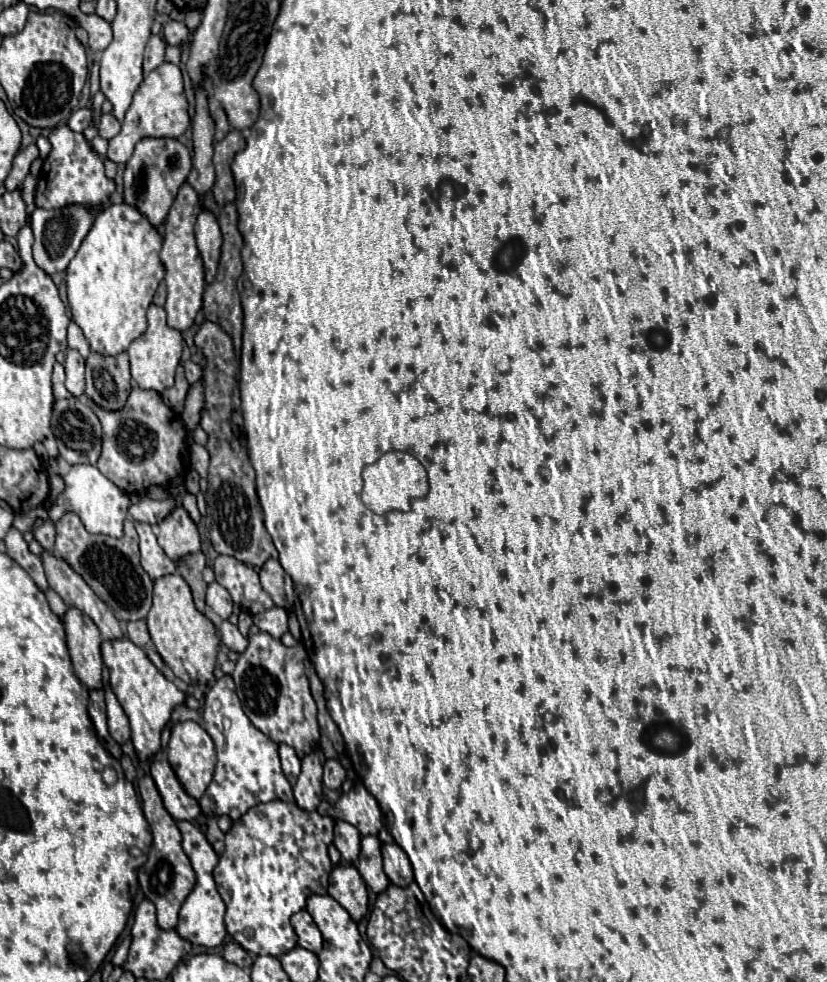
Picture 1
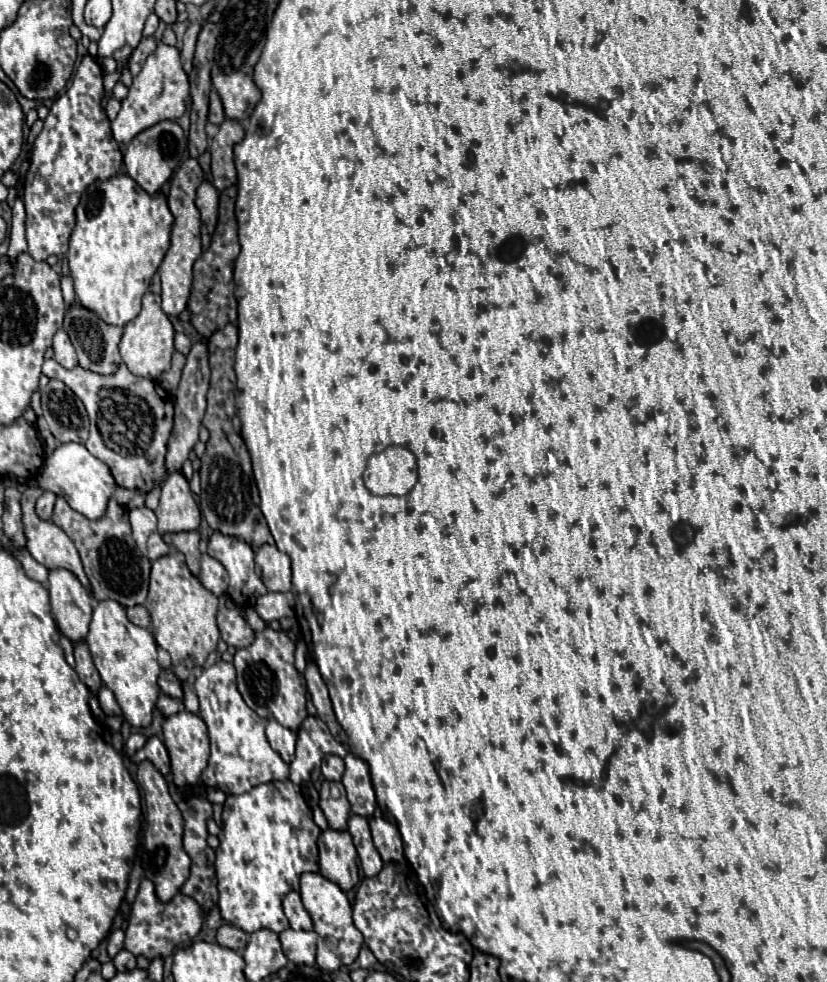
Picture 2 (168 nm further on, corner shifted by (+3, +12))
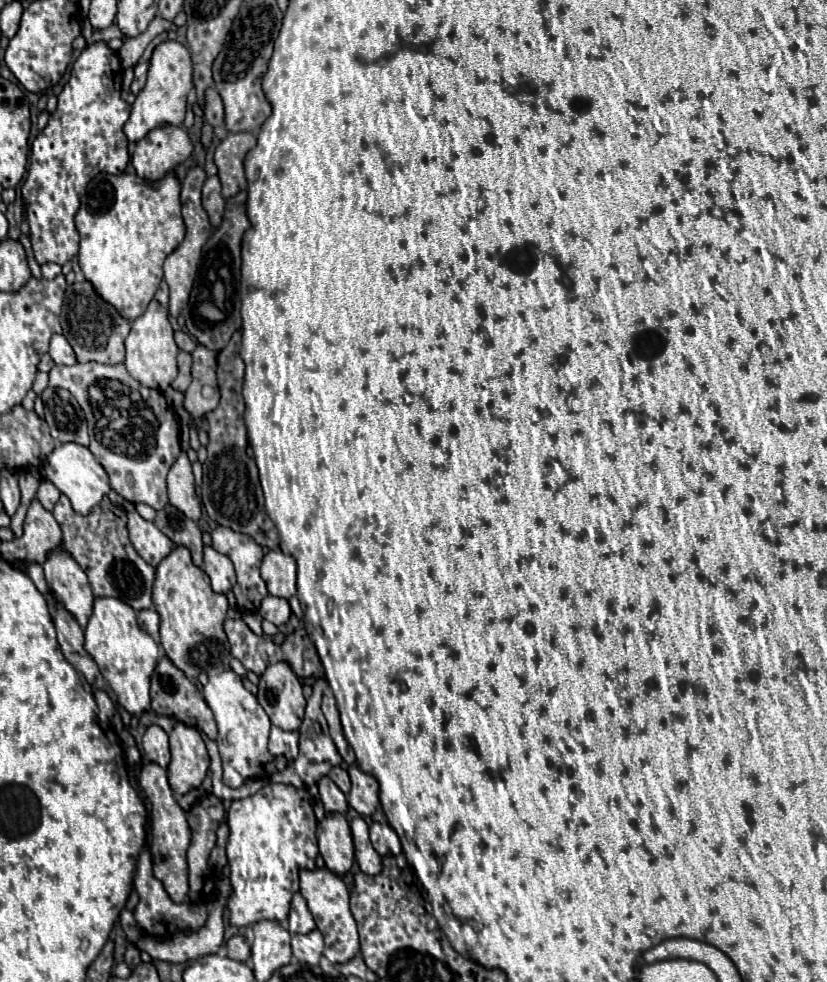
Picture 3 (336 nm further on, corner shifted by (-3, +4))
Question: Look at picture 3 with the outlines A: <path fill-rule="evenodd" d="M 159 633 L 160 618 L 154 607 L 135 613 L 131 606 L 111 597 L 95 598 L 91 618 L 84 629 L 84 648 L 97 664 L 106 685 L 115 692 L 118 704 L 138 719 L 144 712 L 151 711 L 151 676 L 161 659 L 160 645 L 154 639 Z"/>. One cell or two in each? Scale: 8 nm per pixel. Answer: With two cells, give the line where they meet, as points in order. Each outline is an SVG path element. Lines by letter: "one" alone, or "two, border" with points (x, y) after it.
A: two, border (136, 613), (136, 623), (153, 637)

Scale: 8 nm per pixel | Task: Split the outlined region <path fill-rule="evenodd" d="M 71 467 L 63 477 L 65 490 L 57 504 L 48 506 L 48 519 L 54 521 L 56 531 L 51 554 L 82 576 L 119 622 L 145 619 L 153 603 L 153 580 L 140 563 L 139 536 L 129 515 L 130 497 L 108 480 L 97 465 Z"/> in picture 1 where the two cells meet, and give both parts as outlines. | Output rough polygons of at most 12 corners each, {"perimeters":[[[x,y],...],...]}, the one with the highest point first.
{"perimeters":[[[76,464],[48,506],[90,534],[122,538],[131,500],[98,470]],[[72,511],[51,554],[125,624],[146,618],[153,580],[132,518],[122,538],[90,534]]]}

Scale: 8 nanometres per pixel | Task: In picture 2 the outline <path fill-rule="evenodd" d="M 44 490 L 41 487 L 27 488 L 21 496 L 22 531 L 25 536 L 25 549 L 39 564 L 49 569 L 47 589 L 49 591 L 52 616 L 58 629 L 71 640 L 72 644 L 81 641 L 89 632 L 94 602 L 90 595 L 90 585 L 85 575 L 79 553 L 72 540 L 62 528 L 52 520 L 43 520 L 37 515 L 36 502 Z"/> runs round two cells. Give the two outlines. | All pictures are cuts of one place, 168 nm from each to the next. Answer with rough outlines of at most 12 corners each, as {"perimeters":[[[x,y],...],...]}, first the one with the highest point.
{"perimeters":[[[44,490],[21,496],[25,549],[45,568],[66,568],[90,589],[72,540],[37,515]],[[66,568],[49,570],[56,626],[75,645],[89,632],[90,591]]]}

